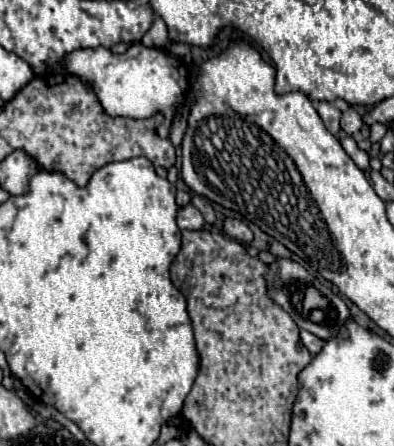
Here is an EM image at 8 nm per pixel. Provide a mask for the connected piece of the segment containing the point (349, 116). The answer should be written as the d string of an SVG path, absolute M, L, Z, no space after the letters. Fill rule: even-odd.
M349 107L343 115L341 115L341 129L347 133L347 135L355 135L355 133L359 133L361 129L363 129L363 119L361 119L361 115L353 109L353 107Z

